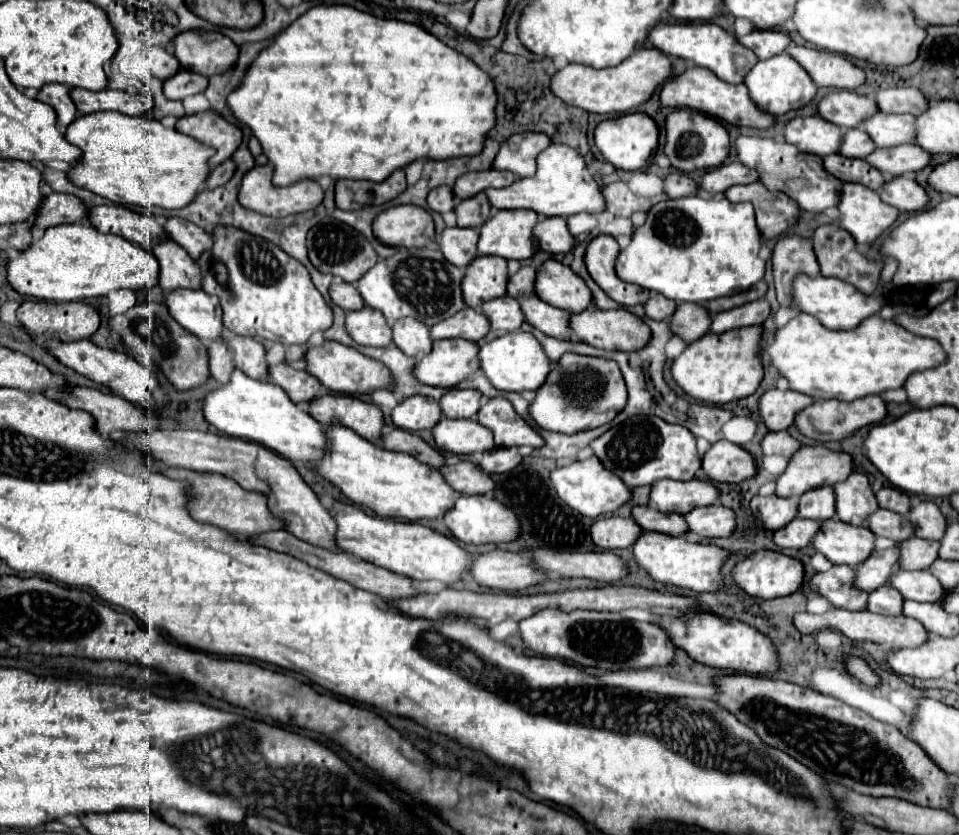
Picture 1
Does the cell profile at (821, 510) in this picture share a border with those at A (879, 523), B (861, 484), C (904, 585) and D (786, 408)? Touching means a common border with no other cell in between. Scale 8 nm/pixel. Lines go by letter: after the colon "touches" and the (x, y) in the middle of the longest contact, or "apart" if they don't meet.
A: apart
B: touches (835, 500)
C: apart
D: apart

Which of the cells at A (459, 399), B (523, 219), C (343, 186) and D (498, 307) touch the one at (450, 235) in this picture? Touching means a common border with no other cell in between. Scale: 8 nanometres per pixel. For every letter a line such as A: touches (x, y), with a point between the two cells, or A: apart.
A: apart
B: touches (478, 241)
C: apart
D: apart

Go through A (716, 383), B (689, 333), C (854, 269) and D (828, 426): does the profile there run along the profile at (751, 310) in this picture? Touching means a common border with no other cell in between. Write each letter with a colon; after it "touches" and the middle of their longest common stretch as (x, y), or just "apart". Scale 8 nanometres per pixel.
A: touches (737, 328)
B: touches (711, 322)
C: apart
D: apart

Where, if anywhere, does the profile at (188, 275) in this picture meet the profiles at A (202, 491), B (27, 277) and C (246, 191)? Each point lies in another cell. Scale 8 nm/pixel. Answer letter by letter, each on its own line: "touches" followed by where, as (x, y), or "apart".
A: apart
B: touches (158, 264)
C: apart

